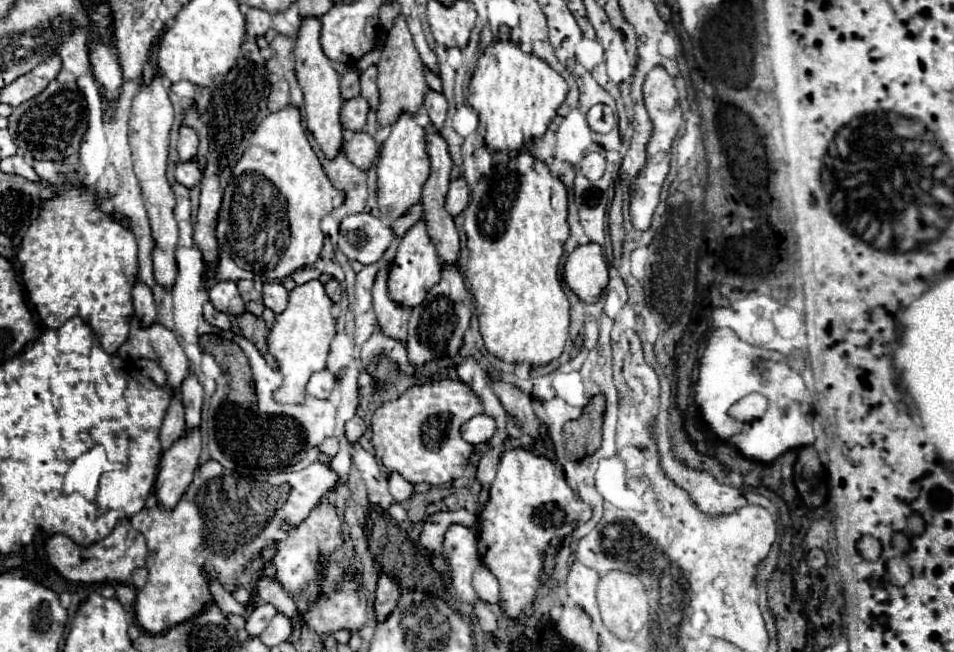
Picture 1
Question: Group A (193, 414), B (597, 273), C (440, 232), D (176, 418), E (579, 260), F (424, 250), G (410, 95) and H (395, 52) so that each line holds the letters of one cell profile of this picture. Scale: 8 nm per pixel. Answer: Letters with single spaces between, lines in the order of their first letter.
A
B E
C
D
F
G H

